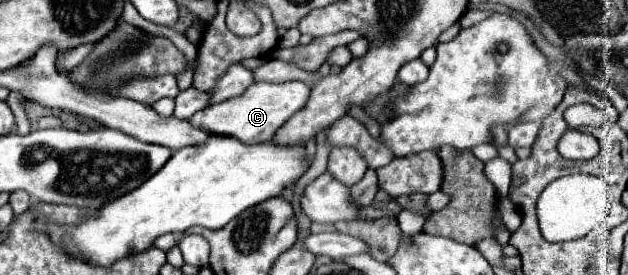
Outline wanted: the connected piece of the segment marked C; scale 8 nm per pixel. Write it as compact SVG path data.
M286 81L286 83L254 83L240 97L226 99L216 107L206 107L190 117L190 123L210 135L232 135L244 143L262 143L270 141L276 131L296 113L300 111L310 97L310 87L302 81Z

